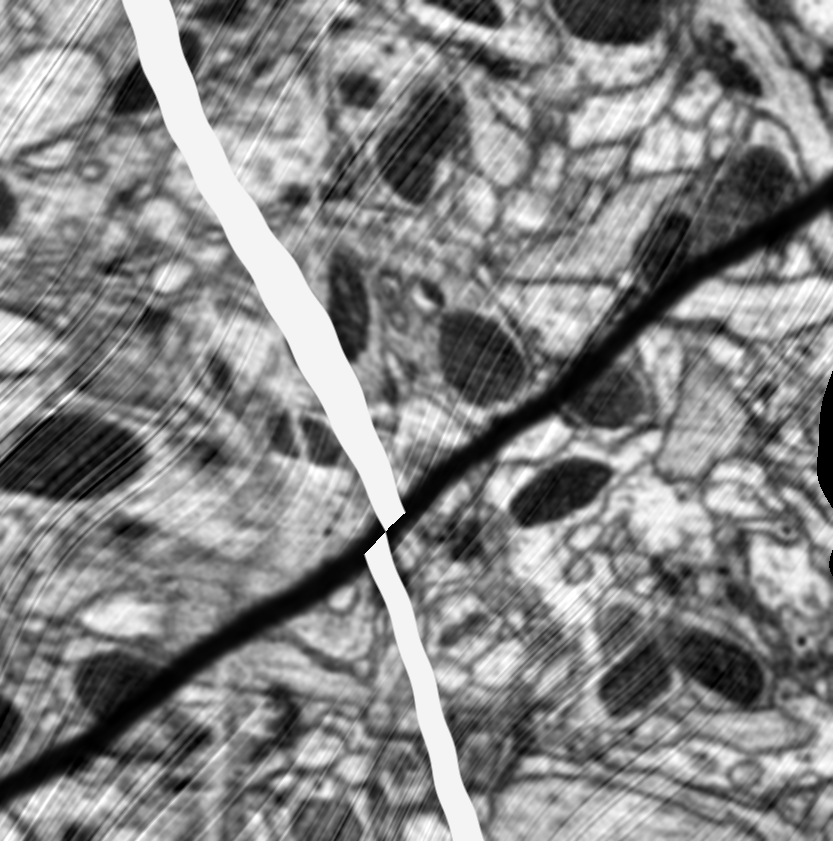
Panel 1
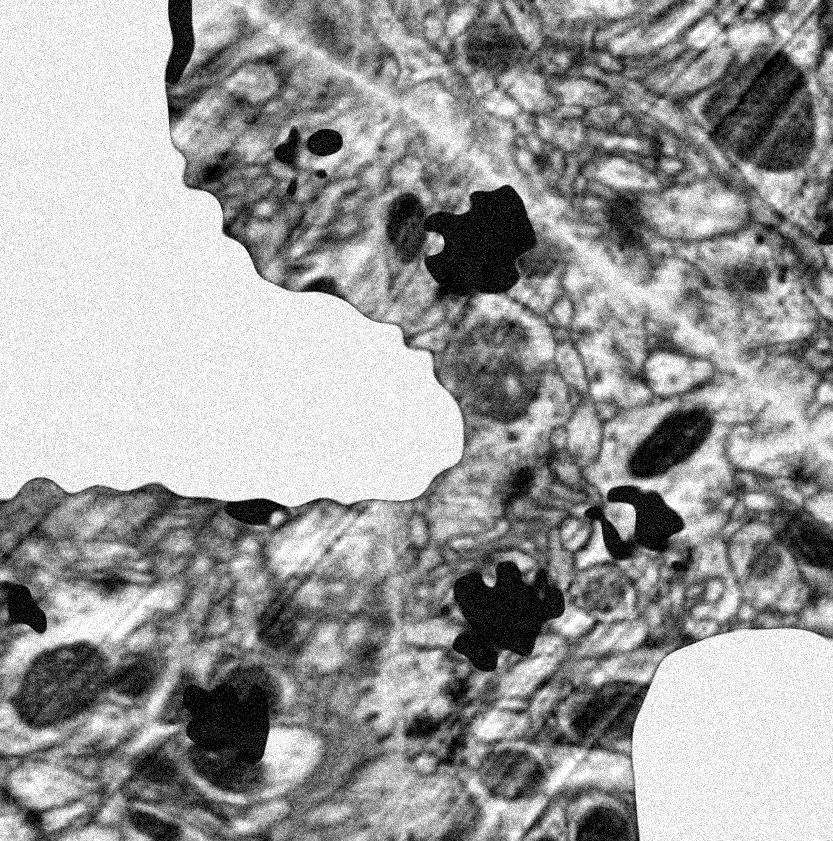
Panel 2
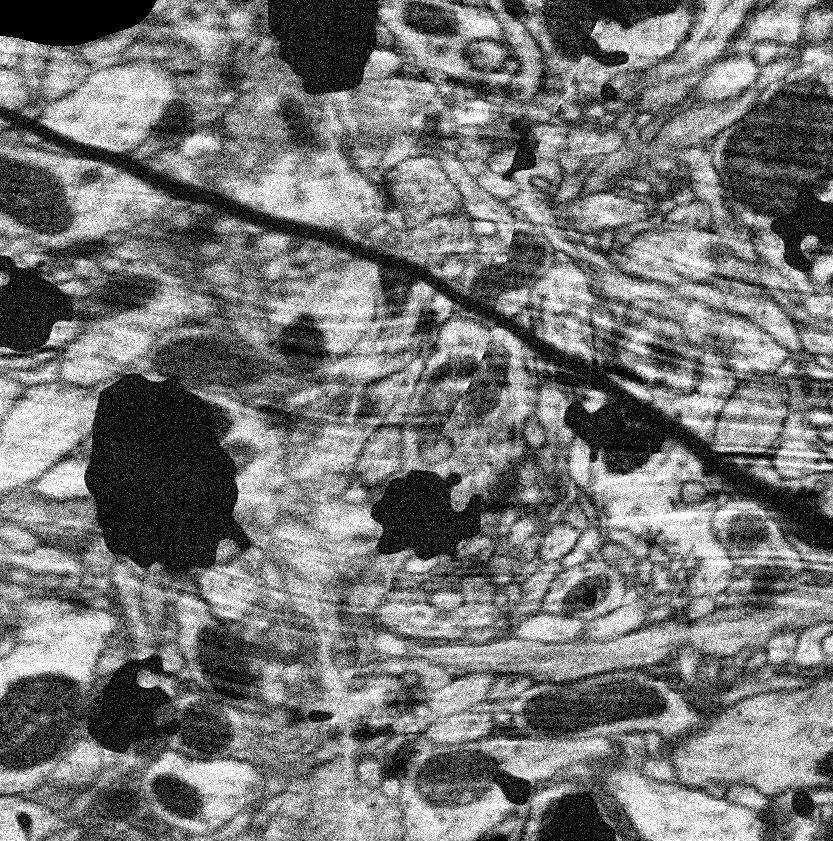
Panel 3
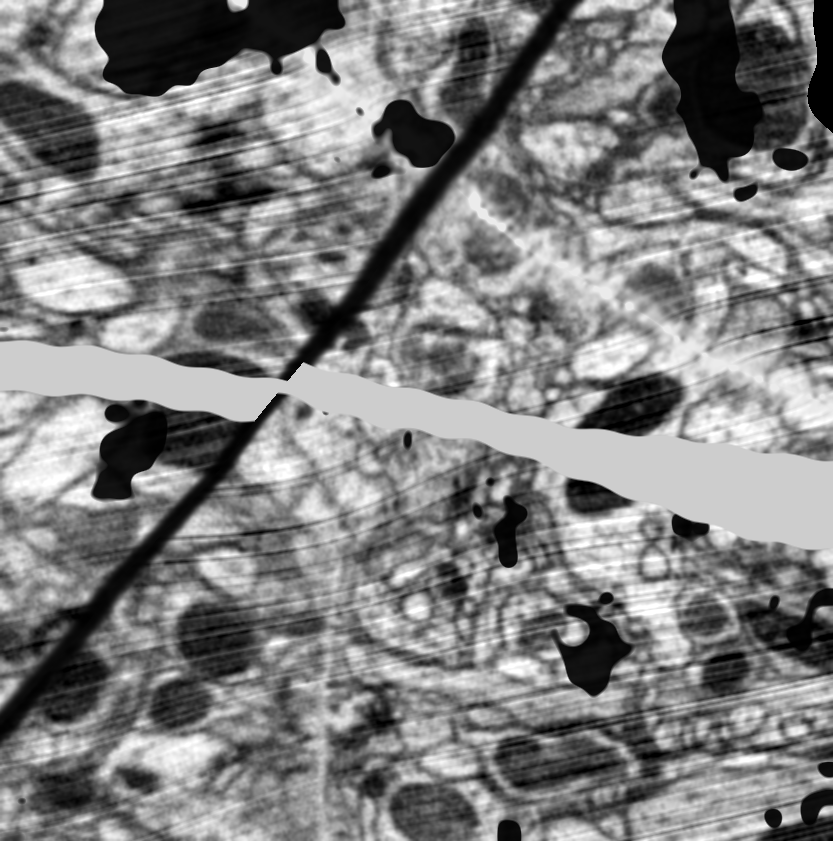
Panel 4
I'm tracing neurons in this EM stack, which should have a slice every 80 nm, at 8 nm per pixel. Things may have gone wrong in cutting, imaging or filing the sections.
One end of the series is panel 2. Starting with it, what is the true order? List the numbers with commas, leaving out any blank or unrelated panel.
2, 3, 4, 1

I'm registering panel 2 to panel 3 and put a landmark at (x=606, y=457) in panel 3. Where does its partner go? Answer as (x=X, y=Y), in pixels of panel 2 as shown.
(x=627, y=464)

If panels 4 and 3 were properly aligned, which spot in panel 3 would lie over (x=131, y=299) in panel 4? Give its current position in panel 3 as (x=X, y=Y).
(x=90, y=334)

